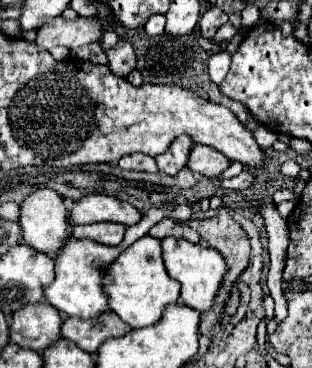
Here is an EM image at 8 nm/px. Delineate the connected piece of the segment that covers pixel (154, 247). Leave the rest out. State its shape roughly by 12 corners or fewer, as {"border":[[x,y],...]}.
{"border":[[145,234],[109,268],[109,308],[153,326],[181,296]]}

